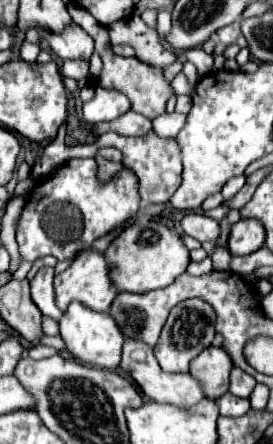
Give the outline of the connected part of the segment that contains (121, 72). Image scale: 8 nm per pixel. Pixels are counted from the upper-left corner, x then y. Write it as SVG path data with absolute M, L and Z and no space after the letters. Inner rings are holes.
M98 34L98 49L96 50L100 57L102 57L102 73L98 79L98 85L102 87L116 87L118 91L124 91L128 95L128 99L132 101L132 109L148 119L154 119L158 115L164 113L166 101L170 97L174 97L174 89L170 87L168 79L164 77L164 69L162 67L154 67L148 63L142 63L136 57L118 57L116 53L112 53L112 49L108 49L108 34ZM100 49L104 51L98 52Z

